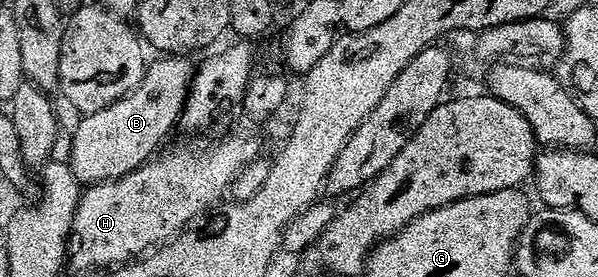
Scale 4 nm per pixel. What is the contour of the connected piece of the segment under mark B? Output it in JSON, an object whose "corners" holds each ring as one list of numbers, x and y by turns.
{"corners":[[162,57,159,63,151,62,146,69,146,77,135,91,128,93,120,101,108,105,100,113,79,118,78,128,74,131,74,144,70,147,68,162,72,173,76,173,78,182,83,185,108,183,112,179,119,179,159,154,162,142,173,133,182,122,182,110,186,108,186,98,194,80,195,64,186,57]]}

